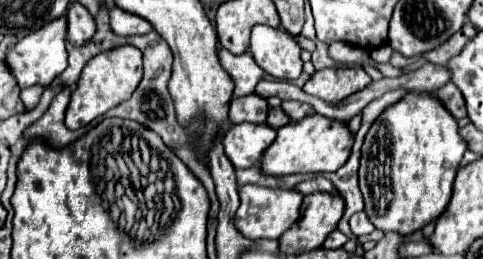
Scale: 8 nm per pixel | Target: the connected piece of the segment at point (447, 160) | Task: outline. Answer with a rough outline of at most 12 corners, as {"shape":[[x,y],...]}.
{"shape":[[432,94],[366,134],[360,192],[374,228],[438,220],[466,148]]}

